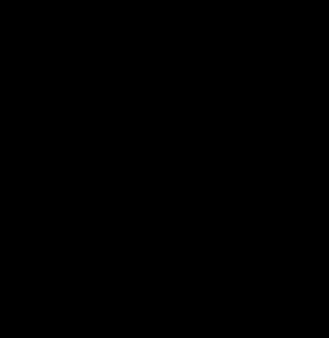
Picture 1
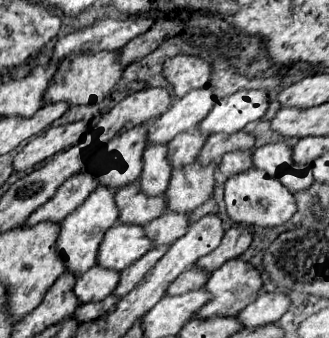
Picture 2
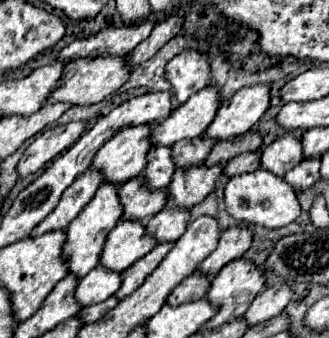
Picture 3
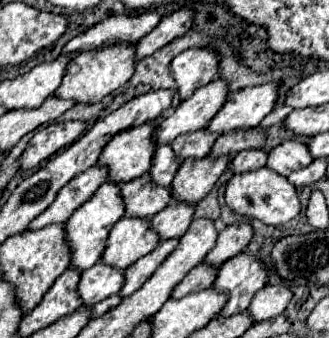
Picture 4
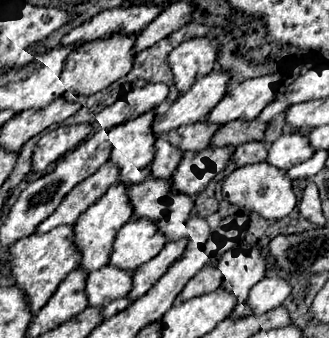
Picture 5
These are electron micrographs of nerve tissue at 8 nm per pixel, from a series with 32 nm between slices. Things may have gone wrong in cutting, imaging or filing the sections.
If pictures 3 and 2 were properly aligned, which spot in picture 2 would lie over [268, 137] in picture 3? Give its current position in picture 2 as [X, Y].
[263, 138]

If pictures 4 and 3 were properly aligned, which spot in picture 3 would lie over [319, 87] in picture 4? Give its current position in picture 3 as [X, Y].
[316, 83]

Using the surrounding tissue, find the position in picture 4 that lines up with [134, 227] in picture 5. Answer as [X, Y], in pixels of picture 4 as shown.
[129, 222]

